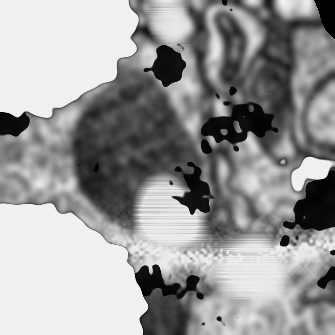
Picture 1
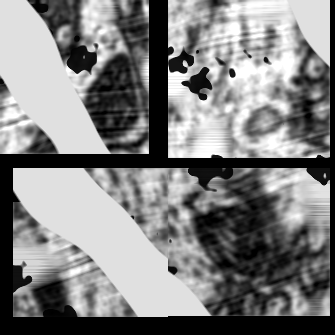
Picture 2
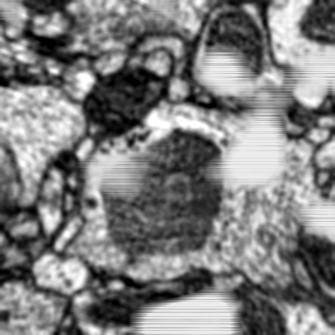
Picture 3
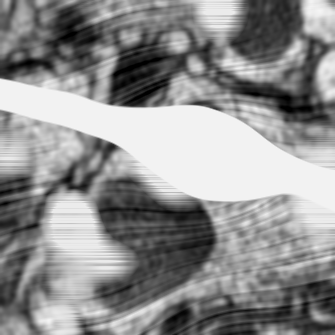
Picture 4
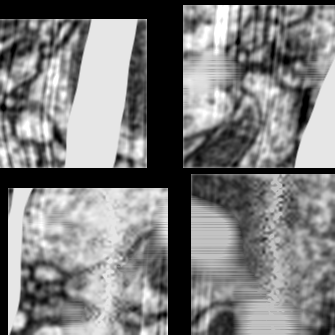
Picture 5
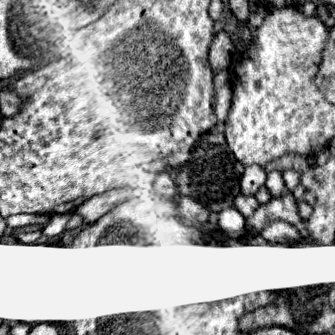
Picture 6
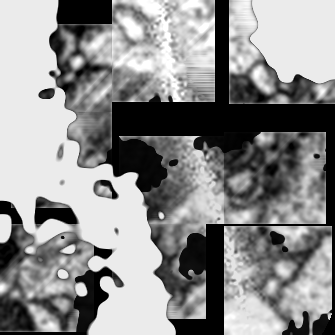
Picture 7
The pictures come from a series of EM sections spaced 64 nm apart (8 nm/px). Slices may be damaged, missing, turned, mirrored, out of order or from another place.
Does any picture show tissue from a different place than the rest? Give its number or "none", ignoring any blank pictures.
2

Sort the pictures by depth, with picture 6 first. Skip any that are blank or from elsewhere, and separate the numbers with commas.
6, 7, 3, 4, 1, 5

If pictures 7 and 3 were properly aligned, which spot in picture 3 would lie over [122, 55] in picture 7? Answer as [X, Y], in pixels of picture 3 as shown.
[101, 222]

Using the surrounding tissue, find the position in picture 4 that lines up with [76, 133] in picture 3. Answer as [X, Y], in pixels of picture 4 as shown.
[88, 149]

